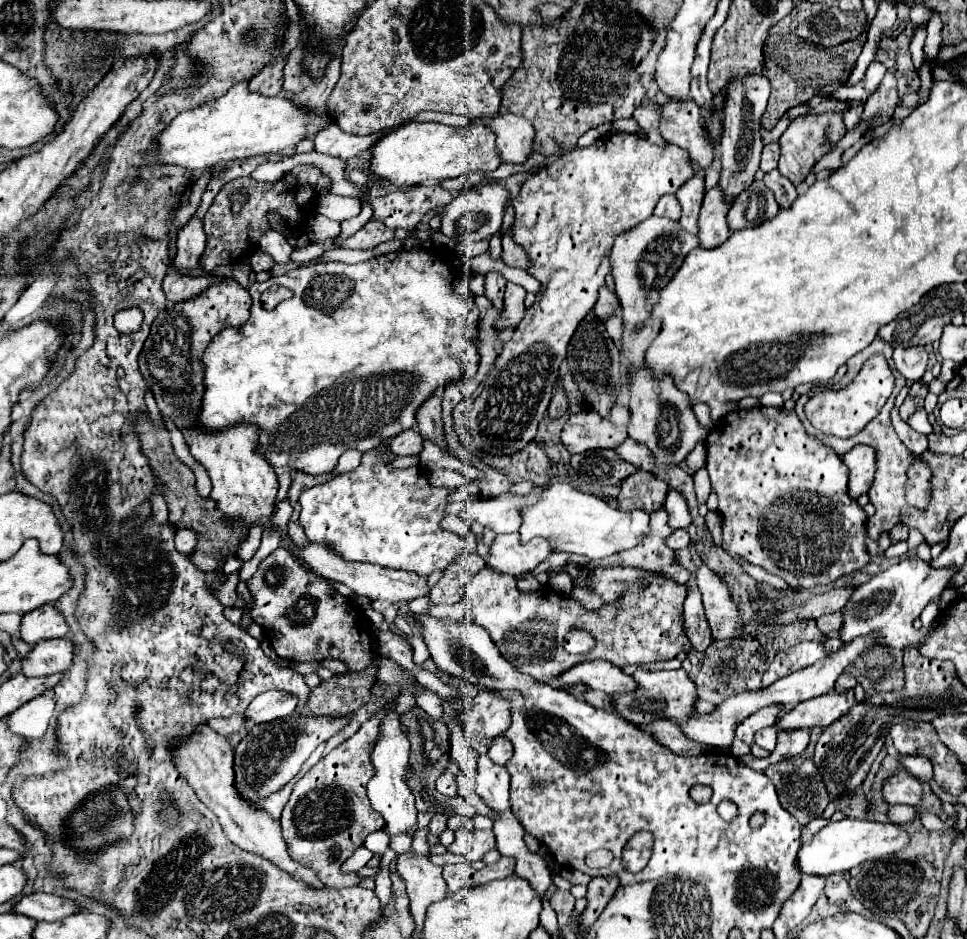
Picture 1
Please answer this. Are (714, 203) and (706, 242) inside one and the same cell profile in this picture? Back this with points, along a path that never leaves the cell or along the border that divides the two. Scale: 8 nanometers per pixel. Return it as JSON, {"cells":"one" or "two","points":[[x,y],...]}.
{"cells":"one","points":[[714,216]]}

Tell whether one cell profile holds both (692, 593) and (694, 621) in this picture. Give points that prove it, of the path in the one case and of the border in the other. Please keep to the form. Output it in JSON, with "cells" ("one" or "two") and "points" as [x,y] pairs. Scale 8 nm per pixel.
{"cells":"one","points":[[690,619]]}

